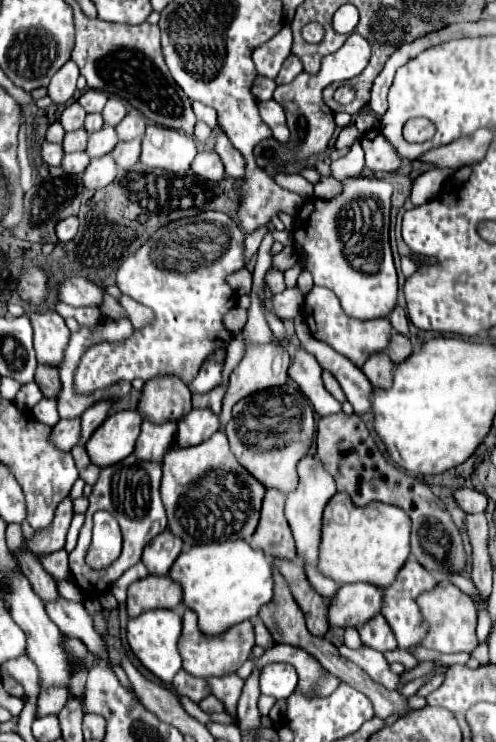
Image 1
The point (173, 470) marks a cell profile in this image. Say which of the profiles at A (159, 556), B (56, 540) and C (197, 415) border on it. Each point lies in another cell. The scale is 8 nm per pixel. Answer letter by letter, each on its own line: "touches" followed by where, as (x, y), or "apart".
A: touches (177, 536)
B: apart
C: touches (196, 444)

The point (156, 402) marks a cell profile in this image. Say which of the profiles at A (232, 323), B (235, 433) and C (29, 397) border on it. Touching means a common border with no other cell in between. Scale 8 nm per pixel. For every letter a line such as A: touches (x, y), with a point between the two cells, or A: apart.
A: apart
B: apart
C: apart

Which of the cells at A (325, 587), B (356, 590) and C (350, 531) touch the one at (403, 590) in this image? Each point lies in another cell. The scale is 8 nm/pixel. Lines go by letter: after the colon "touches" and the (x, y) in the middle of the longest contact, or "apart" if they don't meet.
A: apart
B: touches (382, 601)
C: touches (397, 573)

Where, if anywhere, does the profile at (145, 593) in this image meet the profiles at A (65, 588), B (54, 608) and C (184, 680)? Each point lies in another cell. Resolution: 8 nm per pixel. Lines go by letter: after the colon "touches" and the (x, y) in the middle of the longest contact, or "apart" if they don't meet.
A: apart
B: apart
C: apart

